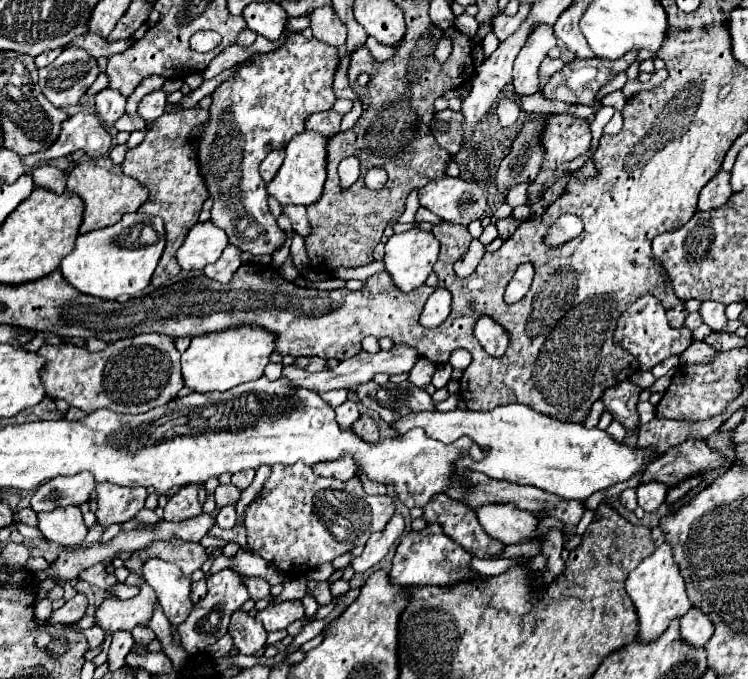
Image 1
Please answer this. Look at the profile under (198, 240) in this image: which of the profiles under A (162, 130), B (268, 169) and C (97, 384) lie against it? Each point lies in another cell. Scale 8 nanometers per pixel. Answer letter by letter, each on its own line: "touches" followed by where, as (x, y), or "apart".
A: touches (182, 244)
B: apart
C: apart

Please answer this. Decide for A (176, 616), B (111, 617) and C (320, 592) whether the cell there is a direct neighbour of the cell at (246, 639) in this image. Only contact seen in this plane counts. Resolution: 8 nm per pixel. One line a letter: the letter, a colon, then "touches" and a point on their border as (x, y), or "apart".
A: apart
B: apart
C: apart

